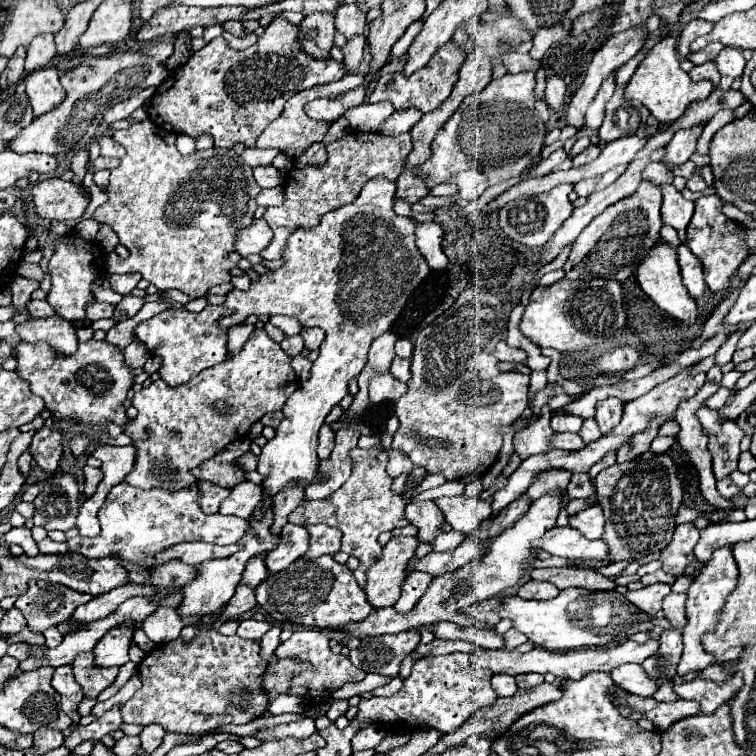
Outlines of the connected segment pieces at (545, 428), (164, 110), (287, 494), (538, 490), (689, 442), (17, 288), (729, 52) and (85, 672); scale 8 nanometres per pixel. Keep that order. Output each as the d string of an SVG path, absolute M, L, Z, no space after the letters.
M542 407L538 419L534 423L530 423L530 427L518 431L518 435L514 435L514 451L526 459L528 455L536 455L536 453L546 453L550 447L548 439L554 433L550 429L550 407Z
M278 15L258 37L258 41L244 51L232 49L224 37L216 37L202 51L196 51L182 67L172 71L170 77L156 89L148 107L148 117L160 131L166 133L186 133L190 137L210 133L214 137L214 147L218 149L232 149L238 141L246 147L254 147L260 133L266 129L268 123L272 123L282 113L284 103L292 95L314 85L338 81L344 75L346 71L342 61L334 61L332 57L322 61L310 59L310 55L306 55L298 43L298 25Z
M294 483L294 487L286 487L286 491L278 491L278 495L274 497L274 525L272 531L280 533L280 529L288 523L288 515L290 511L300 503L300 499L304 499L304 491L310 483Z
M554 469L554 471L544 471L542 475L538 475L538 479L534 479L534 483L528 487L526 495L528 495L532 501L536 501L538 497L546 495L546 491L550 491L552 487L560 487L560 489L564 491L566 485L570 483L572 475L574 475L572 471L558 471L558 469Z
M712 367L708 373L706 373L706 383L702 385L702 389L692 397L692 399L686 399L686 403L680 403L678 405L678 411L674 413L674 419L680 423L682 431L678 433L678 445L680 445L680 451L684 451L690 459L690 465L696 469L699 477L699 488L704 495L704 499L708 503L712 503L716 509L722 509L726 513L732 513L736 507L728 499L723 498L717 491L716 479L713 473L713 461L708 451L708 437L702 432L702 425L696 417L696 411L705 404L706 400L711 396L711 391L718 391L720 387L720 381L722 381L722 373L720 373L720 367Z
M14 275L12 281L10 281L10 289L12 289L12 299L14 299L14 305L18 307L18 315L12 317L12 321L16 323L22 323L22 321L28 321L30 315L26 311L26 303L30 301L30 295L32 291L36 291L40 287L40 281L36 279L24 279L20 275Z
M724 47L724 51L718 53L718 59L714 59L714 61L716 61L716 67L720 71L718 87L730 87L732 81L742 75L744 65L746 65L742 51L738 51L734 47Z
M92 651L82 653L82 655L78 655L78 659L74 659L72 667L74 667L76 681L84 689L84 695L96 699L108 685L114 683L116 675L118 675L118 667L94 667L92 661L94 661Z

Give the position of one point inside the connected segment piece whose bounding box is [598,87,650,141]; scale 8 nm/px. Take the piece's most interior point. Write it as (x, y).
(623, 117)

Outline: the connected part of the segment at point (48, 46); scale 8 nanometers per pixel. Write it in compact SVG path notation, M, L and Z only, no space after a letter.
M38 35L28 47L28 57L26 57L26 73L50 65L54 59L54 35Z

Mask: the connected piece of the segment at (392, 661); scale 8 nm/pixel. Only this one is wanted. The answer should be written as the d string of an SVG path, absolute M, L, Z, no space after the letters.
M418 631L364 637L360 647L350 651L350 661L364 673L380 673L394 677L398 675L404 657L412 653L418 647L418 643L420 643Z

